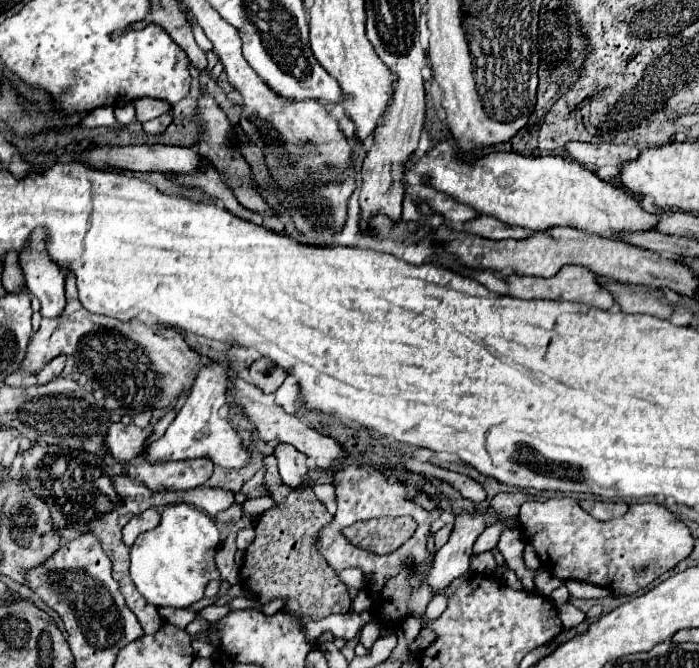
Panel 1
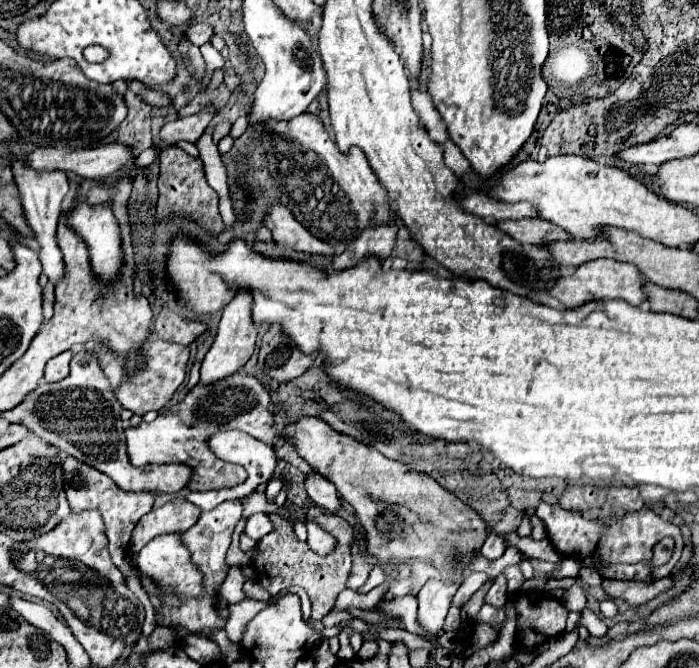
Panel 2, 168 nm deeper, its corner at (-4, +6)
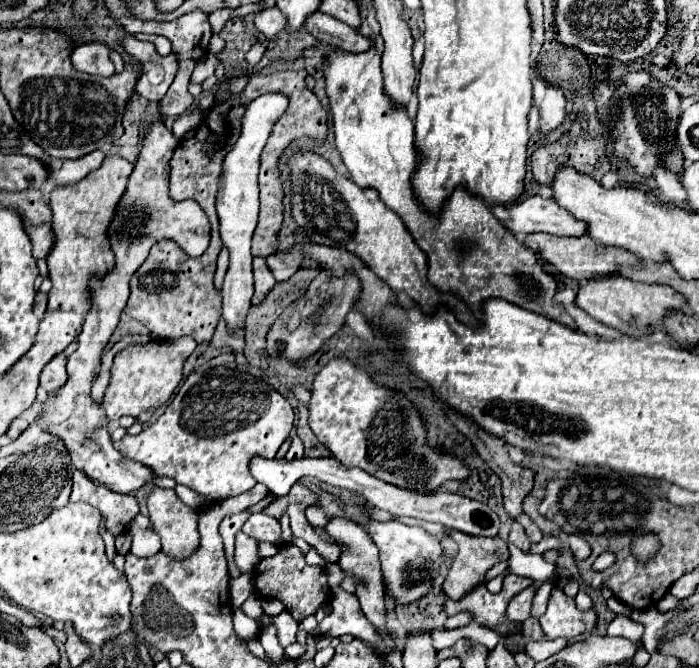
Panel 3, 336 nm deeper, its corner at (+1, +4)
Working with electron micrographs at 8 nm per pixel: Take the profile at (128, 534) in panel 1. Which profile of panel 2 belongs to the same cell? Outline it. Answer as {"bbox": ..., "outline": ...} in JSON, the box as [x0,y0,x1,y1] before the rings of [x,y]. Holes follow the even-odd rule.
{"bbox":[131,498,201,552],"outline":[[[175,498],[159,508],[153,508],[137,522],[131,538],[131,550],[139,552],[157,534],[189,530],[197,522],[199,514],[201,510],[183,498]]]}

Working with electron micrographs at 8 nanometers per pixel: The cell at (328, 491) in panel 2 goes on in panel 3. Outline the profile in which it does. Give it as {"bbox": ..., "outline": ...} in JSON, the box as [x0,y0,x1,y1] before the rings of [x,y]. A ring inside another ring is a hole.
{"bbox":[326,518,386,628],"outline":[[[332,518],[326,526],[326,532],[338,542],[342,544],[346,550],[340,556],[338,566],[342,568],[342,572],[350,578],[356,580],[356,592],[354,596],[360,602],[360,608],[364,612],[364,616],[370,620],[372,626],[376,628],[386,628],[386,614],[384,614],[384,584],[382,584],[382,574],[380,574],[380,560],[378,560],[378,548],[372,542],[372,538],[366,534],[366,530],[346,518]]]}

